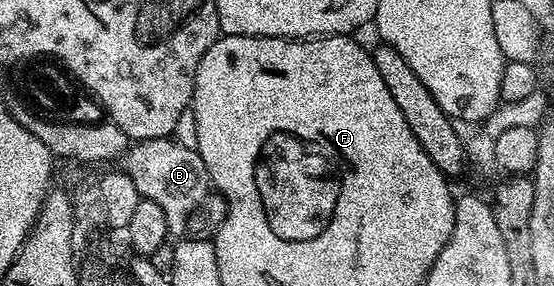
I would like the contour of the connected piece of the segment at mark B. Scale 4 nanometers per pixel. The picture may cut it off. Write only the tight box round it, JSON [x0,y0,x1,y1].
[121,138,213,237]

